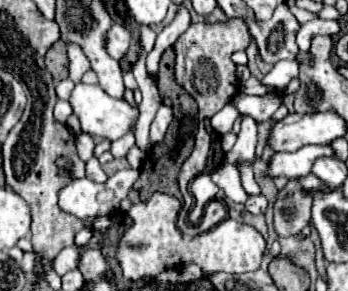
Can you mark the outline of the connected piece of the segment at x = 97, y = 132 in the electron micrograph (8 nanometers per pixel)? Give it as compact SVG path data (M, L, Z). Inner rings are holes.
M76 84L70 96L70 104L74 108L74 114L80 120L82 132L90 136L100 136L106 140L118 140L124 134L128 134L134 128L140 114L138 106L132 106L122 98L112 98L100 86L92 86L92 84Z

